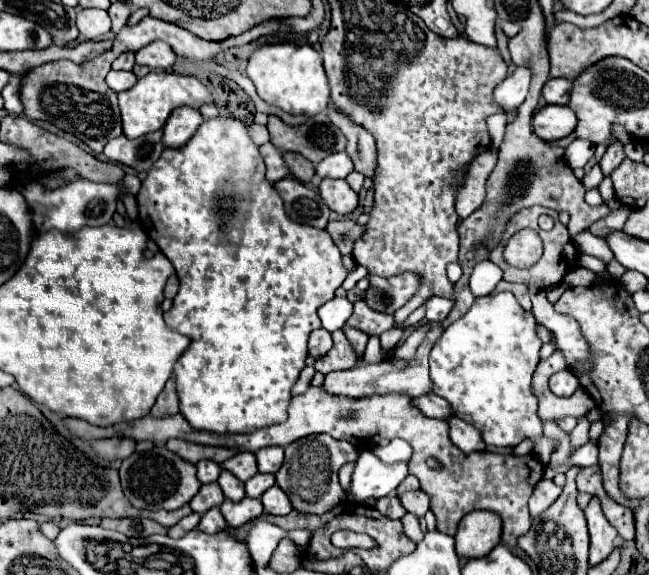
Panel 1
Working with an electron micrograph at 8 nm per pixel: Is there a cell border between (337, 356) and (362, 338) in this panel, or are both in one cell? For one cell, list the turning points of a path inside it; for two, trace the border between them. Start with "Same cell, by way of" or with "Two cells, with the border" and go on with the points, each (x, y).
Two cells, with the border (342, 329), (342, 331), (344, 331), (344, 335), (348, 338), (348, 341), (352, 344), (352, 347), (361, 355)

